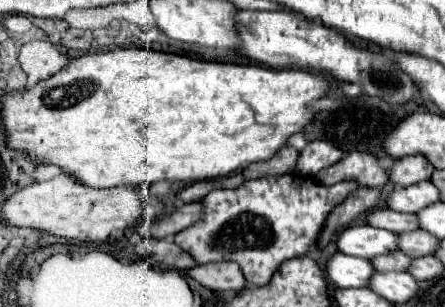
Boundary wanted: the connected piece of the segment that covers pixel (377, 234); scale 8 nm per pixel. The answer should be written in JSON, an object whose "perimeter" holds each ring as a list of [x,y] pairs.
{"perimeter":[[[355,224],[343,230],[343,234],[337,234],[337,248],[347,256],[369,260],[397,250],[397,234],[367,224]]]}

